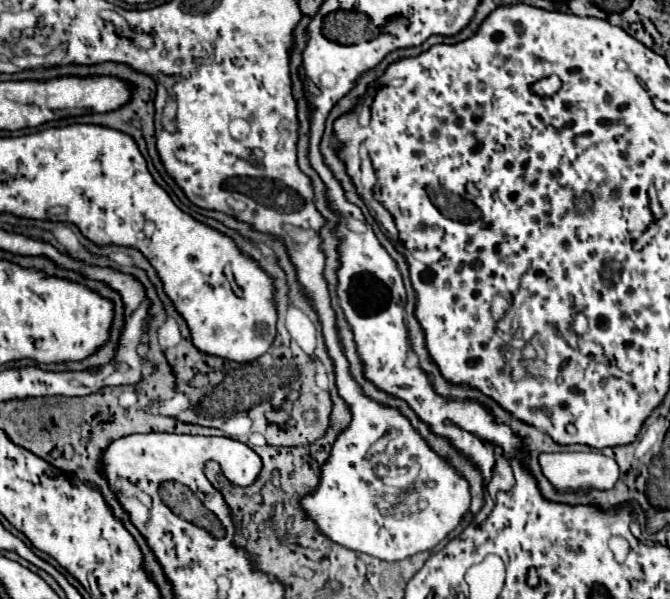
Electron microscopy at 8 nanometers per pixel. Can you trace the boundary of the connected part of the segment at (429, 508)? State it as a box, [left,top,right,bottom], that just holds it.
[302,401,470,561]

